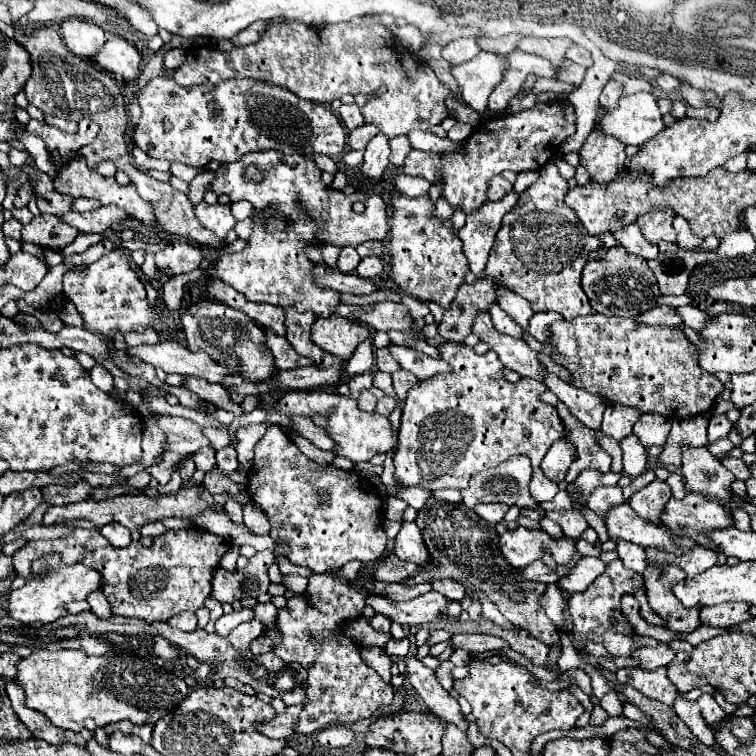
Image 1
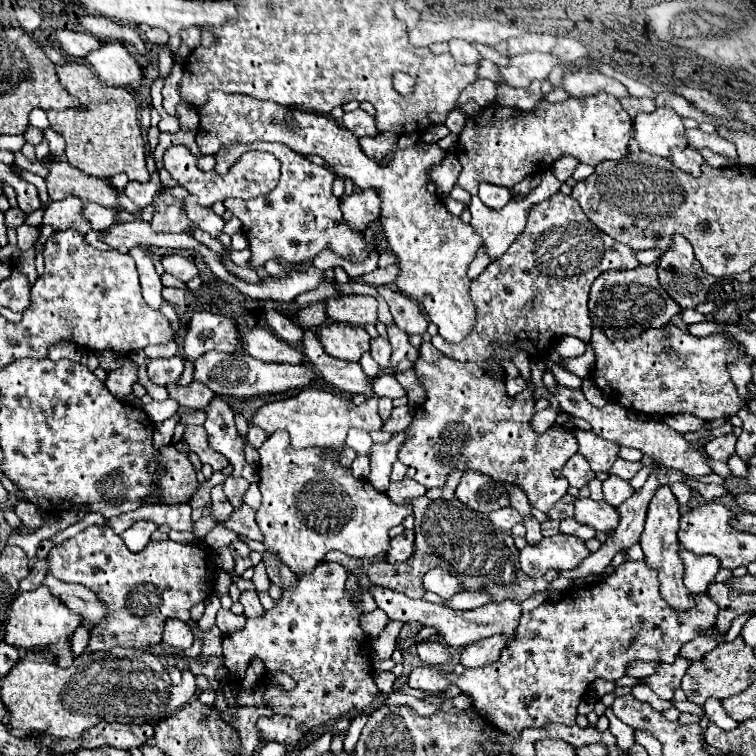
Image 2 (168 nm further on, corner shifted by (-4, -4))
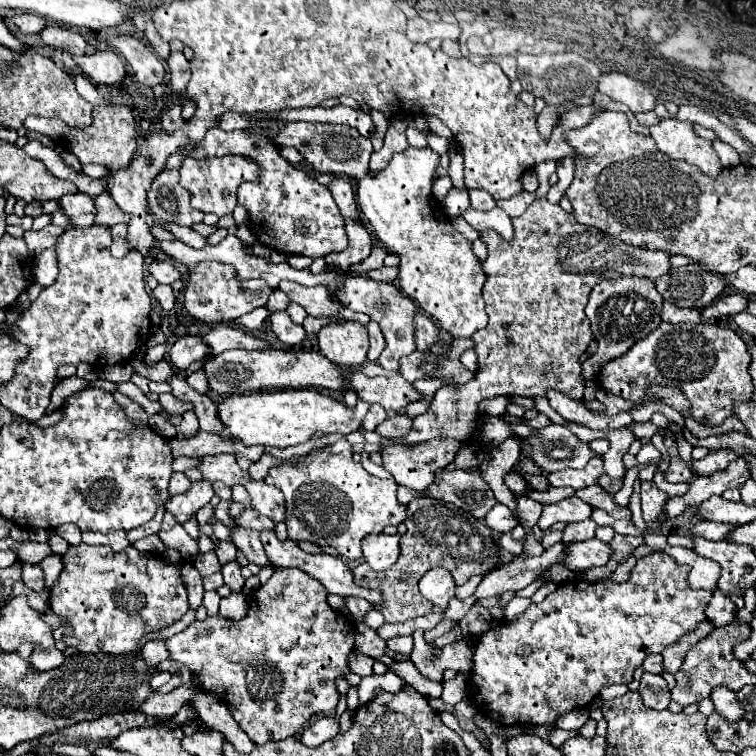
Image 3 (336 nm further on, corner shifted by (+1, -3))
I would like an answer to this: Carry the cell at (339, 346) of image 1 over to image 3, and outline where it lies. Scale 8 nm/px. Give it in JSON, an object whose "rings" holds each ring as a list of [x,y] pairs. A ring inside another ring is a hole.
{"rings":[[[349,321],[343,325],[325,325],[317,333],[319,351],[341,367],[361,367],[367,361],[369,341],[367,329],[361,323]]]}

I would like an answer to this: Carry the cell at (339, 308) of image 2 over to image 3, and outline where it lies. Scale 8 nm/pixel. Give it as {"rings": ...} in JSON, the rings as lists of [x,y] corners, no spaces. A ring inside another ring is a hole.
{"rings":[[[279,283],[279,289],[289,295],[291,301],[299,303],[311,317],[337,317],[343,305],[331,299],[327,287],[299,287],[297,283]]]}

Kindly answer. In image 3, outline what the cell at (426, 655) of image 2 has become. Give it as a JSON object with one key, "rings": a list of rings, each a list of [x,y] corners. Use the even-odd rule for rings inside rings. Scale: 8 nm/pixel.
{"rings":[[[395,637],[395,639],[389,639],[389,641],[387,641],[387,647],[389,647],[391,651],[397,651],[397,653],[407,655],[407,653],[411,653],[411,649],[413,649],[413,637]]]}

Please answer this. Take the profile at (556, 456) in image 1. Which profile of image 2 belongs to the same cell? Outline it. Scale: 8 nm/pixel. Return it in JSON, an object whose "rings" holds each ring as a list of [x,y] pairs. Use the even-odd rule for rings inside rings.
{"rings":[[[574,454],[568,460],[568,464],[562,468],[562,476],[566,476],[570,480],[570,486],[584,488],[596,474],[592,472],[588,460],[584,460],[582,454]]]}

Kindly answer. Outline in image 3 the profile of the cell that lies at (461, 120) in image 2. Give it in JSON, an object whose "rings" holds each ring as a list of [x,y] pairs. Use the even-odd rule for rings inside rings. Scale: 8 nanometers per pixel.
{"rings":[[[427,117],[427,121],[429,121],[429,127],[431,127],[431,131],[433,131],[435,135],[445,137],[445,139],[451,139],[451,137],[453,137],[453,135],[451,135],[451,129],[449,129],[443,121],[433,119],[433,117]]]}

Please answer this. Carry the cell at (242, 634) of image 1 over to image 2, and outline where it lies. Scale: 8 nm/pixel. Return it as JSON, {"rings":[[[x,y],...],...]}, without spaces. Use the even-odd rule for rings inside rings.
{"rings":[[[320,562],[312,572],[296,576],[298,584],[290,590],[284,590],[280,600],[276,600],[274,608],[266,610],[260,618],[248,618],[246,626],[240,632],[228,634],[222,640],[224,666],[228,670],[226,680],[232,682],[236,678],[236,688],[240,688],[240,682],[246,676],[246,670],[254,658],[260,658],[264,662],[266,676],[286,672],[296,682],[292,690],[282,690],[282,686],[272,680],[264,684],[264,706],[270,708],[274,714],[264,716],[256,722],[262,742],[298,744],[300,738],[314,726],[320,726],[328,720],[338,720],[340,716],[348,714],[356,716],[368,710],[374,704],[374,694],[378,694],[368,658],[368,642],[360,640],[366,638],[364,630],[358,624],[362,612],[356,610],[356,606],[350,602],[350,596],[344,592],[344,584],[348,578],[346,568],[336,562]]]}

